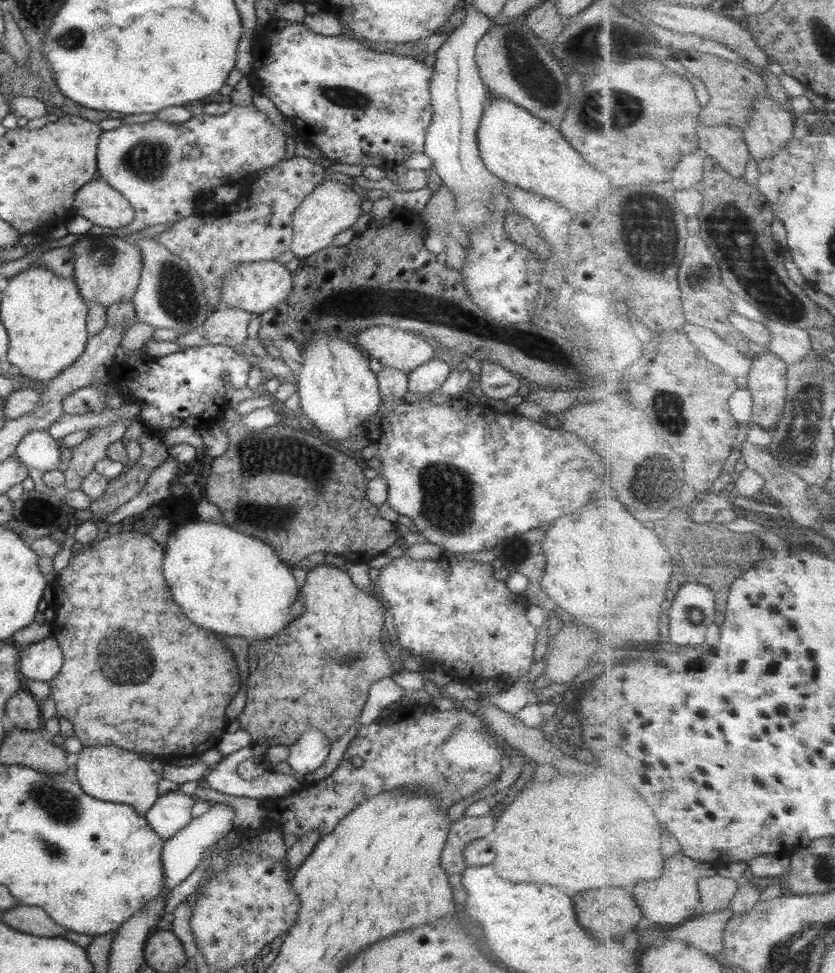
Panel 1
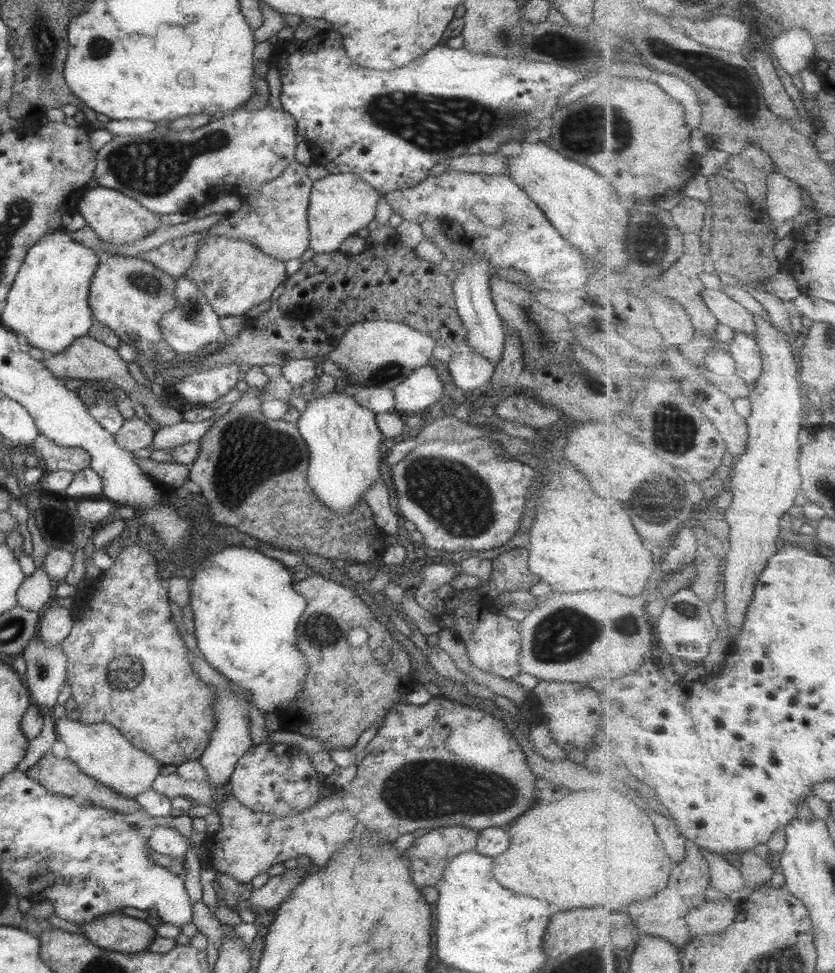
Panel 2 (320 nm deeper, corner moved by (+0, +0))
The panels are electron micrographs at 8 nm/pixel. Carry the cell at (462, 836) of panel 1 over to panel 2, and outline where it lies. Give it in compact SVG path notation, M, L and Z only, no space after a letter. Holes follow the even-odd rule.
M451 826L437 827L414 838L409 847L402 852L412 884L418 889L423 886L434 886L449 860L462 852L474 850L477 837L478 833L475 830L464 826Z

